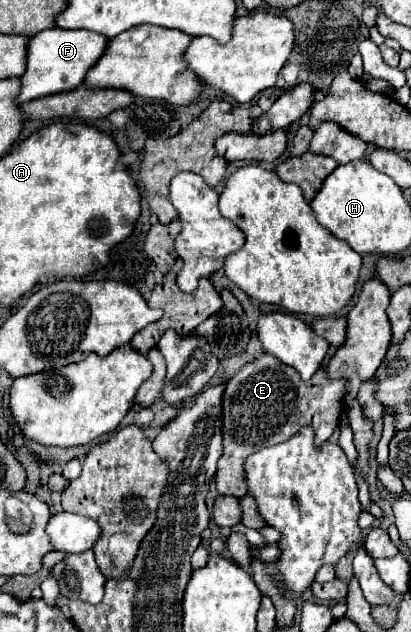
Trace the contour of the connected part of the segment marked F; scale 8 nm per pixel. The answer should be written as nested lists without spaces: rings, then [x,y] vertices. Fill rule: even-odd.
[[[52,27],[52,29],[32,35],[26,45],[26,71],[20,77],[22,87],[20,87],[20,93],[16,95],[16,103],[22,105],[46,95],[54,95],[58,91],[76,89],[84,81],[86,71],[104,53],[106,43],[108,39],[100,33],[66,31],[60,27]]]

